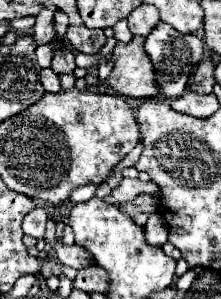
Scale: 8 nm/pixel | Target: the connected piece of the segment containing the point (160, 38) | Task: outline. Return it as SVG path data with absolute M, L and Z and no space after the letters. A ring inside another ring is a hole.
M160 22L150 32L150 36L146 38L144 48L146 48L146 54L152 60L152 66L154 66L154 72L156 72L156 86L160 88L160 94L164 98L182 96L184 90L186 90L188 78L192 74L192 68L200 62L200 58L204 54L204 44L200 42L200 38L194 36L194 34L180 34L172 26Z

